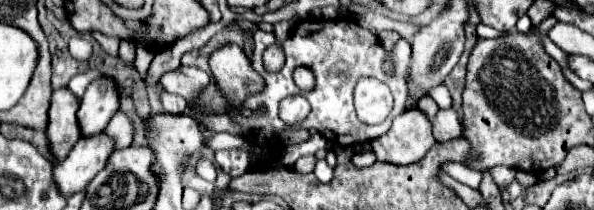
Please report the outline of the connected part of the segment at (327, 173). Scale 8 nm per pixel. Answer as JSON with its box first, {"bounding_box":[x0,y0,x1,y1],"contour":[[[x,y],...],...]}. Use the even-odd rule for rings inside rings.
{"bounding_box":[314,159,334,183],"contour":[[[320,159],[320,161],[316,163],[314,175],[316,175],[316,179],[318,179],[320,183],[328,183],[328,181],[334,177],[334,169],[332,169],[324,159]]]}

